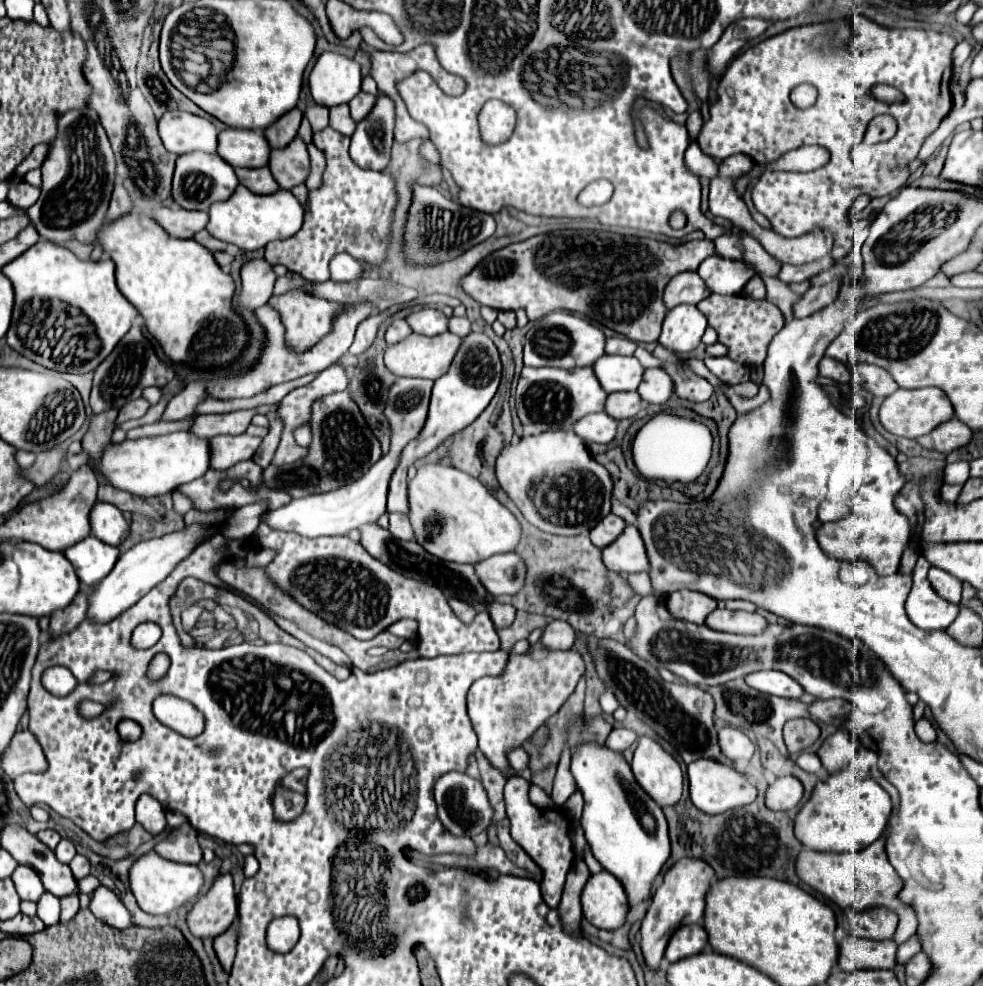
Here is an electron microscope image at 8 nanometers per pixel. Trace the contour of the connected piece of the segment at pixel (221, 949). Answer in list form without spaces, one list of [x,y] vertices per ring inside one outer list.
[[[236,922],[220,936],[214,938],[214,950],[222,962],[222,966],[226,970],[232,968],[234,962],[234,954],[236,954],[236,942],[238,942],[238,934],[236,934]]]

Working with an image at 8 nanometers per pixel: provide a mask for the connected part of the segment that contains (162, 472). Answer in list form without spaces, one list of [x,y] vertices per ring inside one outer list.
[[[172,432],[164,436],[124,440],[118,446],[108,444],[102,454],[100,468],[118,490],[148,498],[174,492],[178,486],[202,478],[210,468],[210,458],[212,448],[208,438],[198,438],[190,432]]]

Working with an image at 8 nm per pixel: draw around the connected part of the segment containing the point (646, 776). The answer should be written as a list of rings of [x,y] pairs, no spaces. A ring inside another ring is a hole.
[[[640,736],[632,760],[638,784],[656,800],[658,806],[672,806],[682,796],[680,764],[652,738]]]

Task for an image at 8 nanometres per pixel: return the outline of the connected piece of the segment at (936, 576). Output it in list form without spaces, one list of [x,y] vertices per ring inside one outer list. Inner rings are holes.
[[[930,568],[928,580],[932,582],[932,588],[940,592],[940,596],[949,602],[959,604],[961,601],[962,582],[954,578],[952,574],[940,570],[940,568]]]

